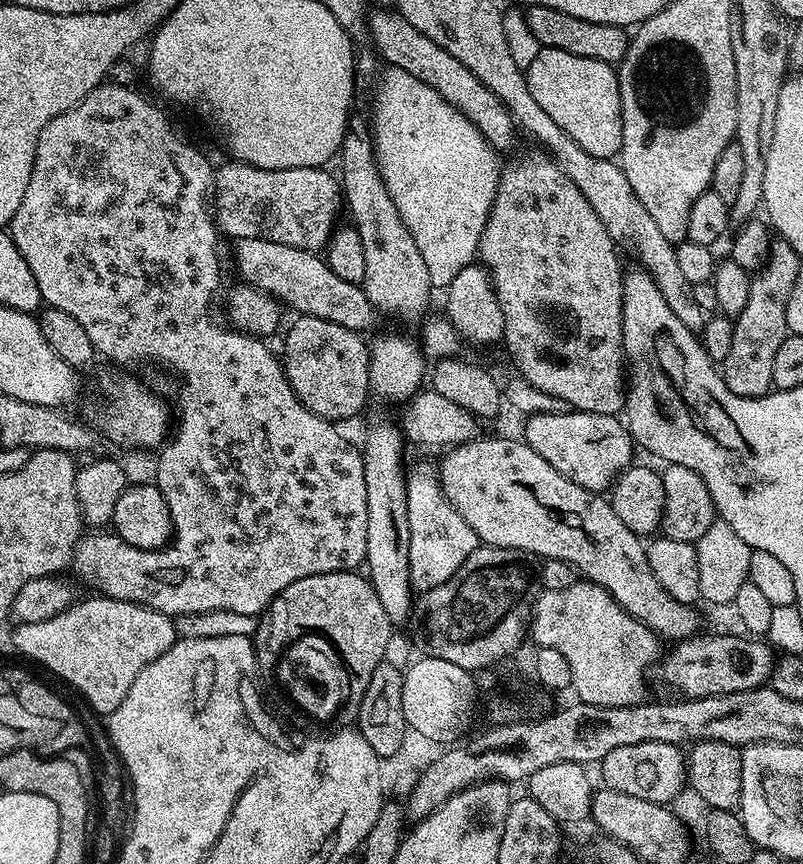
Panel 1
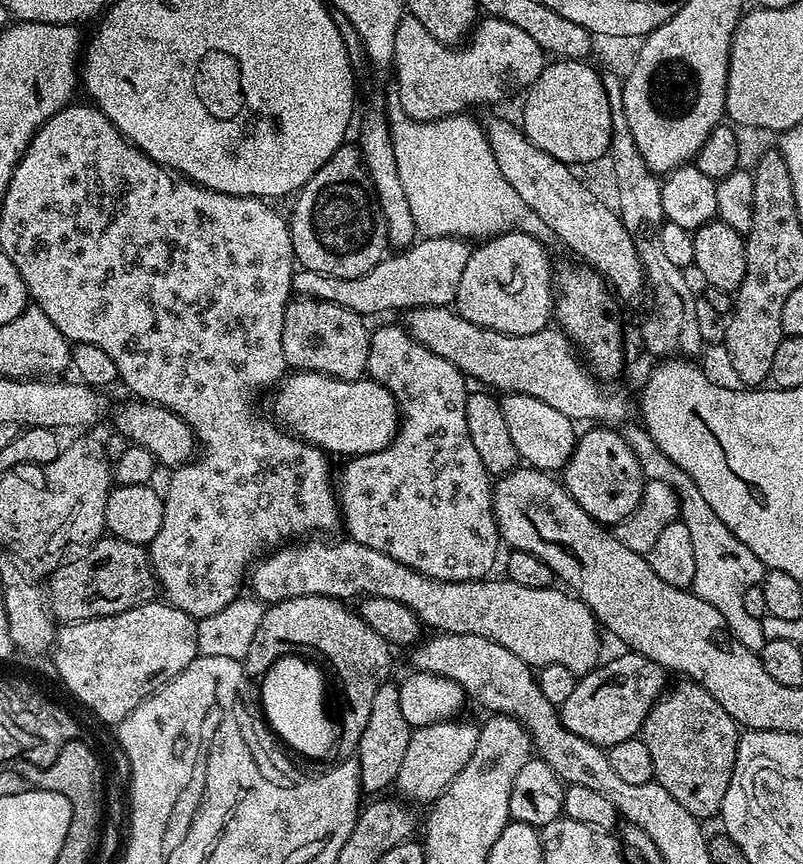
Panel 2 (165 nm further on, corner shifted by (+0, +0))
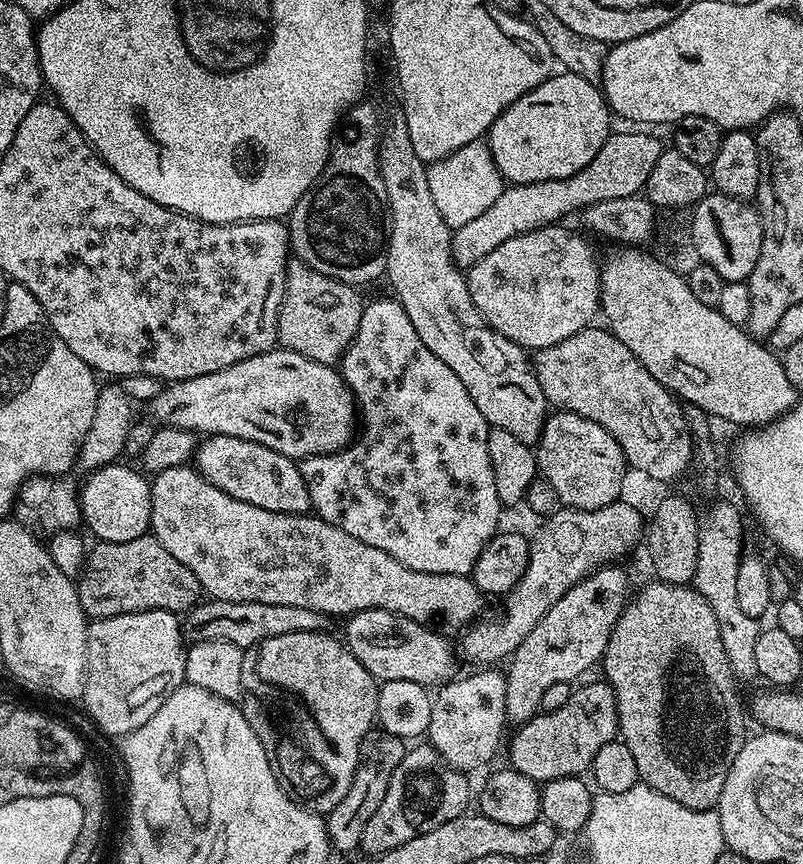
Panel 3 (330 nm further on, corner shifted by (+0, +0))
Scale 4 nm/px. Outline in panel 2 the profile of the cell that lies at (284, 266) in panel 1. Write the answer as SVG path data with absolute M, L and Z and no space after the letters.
M448 306L409 308L406 316L408 333L414 339L422 342L426 350L434 350L434 354L446 358L446 362L453 364L465 377L476 379L480 383L477 385L487 386L500 394L530 394L530 398L554 406L554 410L566 414L573 422L596 420L592 422L620 426L629 419L628 411L631 408L633 411L633 401L632 404L628 401L626 393L601 382L588 371L572 341L559 327L549 326L534 334L502 334L462 318Z

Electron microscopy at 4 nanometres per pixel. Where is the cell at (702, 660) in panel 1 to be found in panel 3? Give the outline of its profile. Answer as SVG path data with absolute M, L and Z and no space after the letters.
M597 678L593 684L581 683L569 696L569 700L552 711L541 711L531 716L525 724L515 729L512 741L507 741L507 763L518 774L526 774L526 778L537 782L562 778L563 776L580 776L587 773L594 762L594 754L606 746L606 742L617 739L618 721L616 718L616 695L611 684Z

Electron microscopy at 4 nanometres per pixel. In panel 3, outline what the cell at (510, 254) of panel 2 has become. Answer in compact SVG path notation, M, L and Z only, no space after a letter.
M565 226L539 228L530 234L518 234L510 242L502 242L482 262L467 269L466 279L470 298L482 314L482 318L498 334L513 340L519 348L535 350L554 346L593 323L600 307L601 261L596 261L596 252L576 232Z

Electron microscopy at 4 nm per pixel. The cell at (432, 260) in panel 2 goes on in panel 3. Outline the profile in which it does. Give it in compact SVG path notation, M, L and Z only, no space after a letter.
M632 130L636 132L616 132L609 135L608 141L598 150L598 154L578 174L565 180L547 180L546 182L530 182L529 184L513 184L505 187L502 194L490 206L490 210L482 210L478 218L466 222L466 226L455 229L452 234L452 258L461 269L473 268L486 254L491 254L502 242L510 242L510 238L518 238L518 234L530 234L539 228L551 228L559 225L563 216L579 213L580 209L594 202L606 202L610 198L626 198L643 193L644 184L650 178L650 170L654 170L662 151L660 140L651 136L648 130Z

